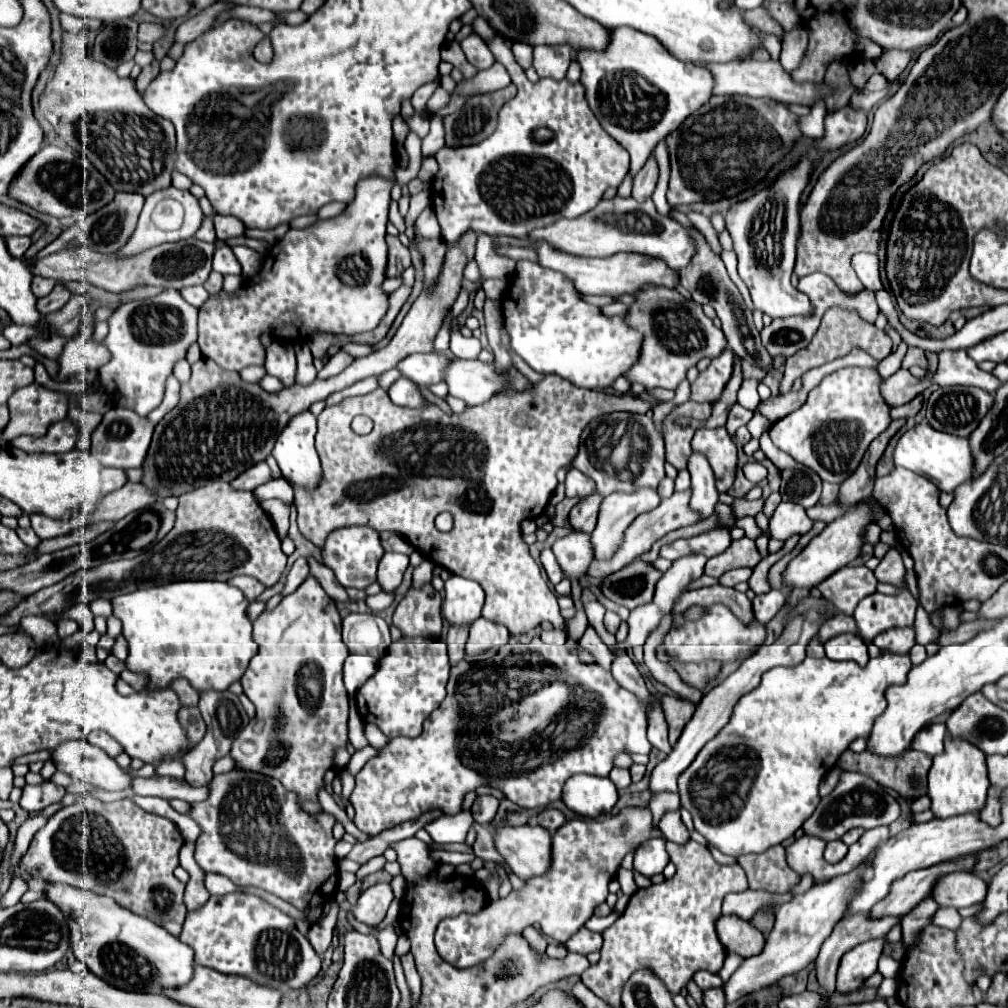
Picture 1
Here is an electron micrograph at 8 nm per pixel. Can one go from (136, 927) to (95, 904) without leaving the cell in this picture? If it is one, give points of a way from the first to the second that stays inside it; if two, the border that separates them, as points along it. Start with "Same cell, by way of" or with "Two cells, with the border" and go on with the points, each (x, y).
Same cell, by way of (115, 917)

